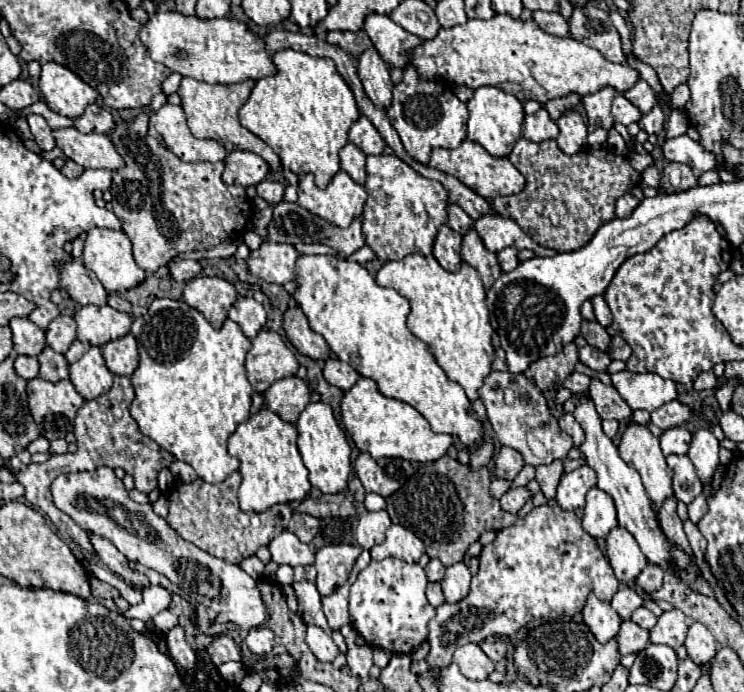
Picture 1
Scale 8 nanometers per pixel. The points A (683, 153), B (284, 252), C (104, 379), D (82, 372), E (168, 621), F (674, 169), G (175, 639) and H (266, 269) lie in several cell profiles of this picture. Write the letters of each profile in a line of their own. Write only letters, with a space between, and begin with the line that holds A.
A
B H
C D
E
F
G

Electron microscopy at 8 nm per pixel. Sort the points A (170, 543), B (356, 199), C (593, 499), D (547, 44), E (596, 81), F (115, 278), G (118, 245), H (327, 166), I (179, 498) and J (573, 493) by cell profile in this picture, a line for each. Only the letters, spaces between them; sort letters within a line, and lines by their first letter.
A
B
C
D E
F G
H
I
J

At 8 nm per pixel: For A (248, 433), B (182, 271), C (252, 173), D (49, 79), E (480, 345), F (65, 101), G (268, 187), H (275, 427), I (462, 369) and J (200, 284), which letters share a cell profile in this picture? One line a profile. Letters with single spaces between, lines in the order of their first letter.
A H
B
C
D F
E I
G
J

